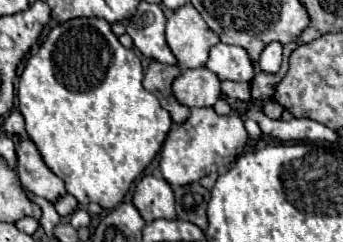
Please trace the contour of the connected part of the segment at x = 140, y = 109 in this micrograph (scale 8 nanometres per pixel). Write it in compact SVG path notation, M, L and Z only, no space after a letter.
M72 18L72 20L66 20L62 24L56 24L48 34L46 34L46 40L40 44L40 48L36 50L36 54L32 54L28 60L26 60L26 66L24 66L24 72L20 74L20 84L18 84L18 108L24 116L24 122L26 122L26 134L28 138L36 144L44 164L66 184L66 192L72 194L82 206L90 204L90 202L96 202L100 204L102 208L106 210L112 210L124 196L126 192L130 190L132 182L146 170L146 166L154 160L154 156L158 154L172 122L170 122L170 114L160 106L158 98L154 94L150 94L148 90L144 90L142 86L142 62L140 58L134 54L134 50L126 50L120 40L116 38L116 34L112 32L110 24L106 20L100 20L100 18Z

